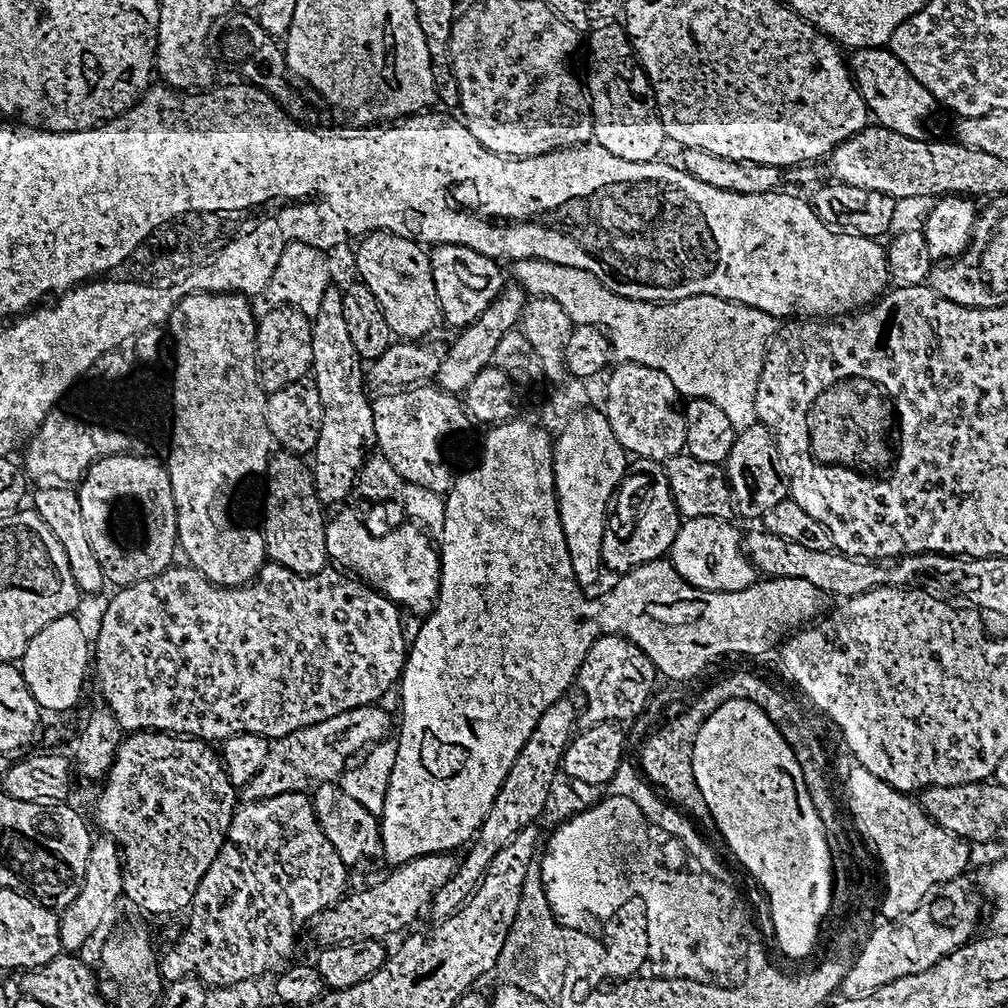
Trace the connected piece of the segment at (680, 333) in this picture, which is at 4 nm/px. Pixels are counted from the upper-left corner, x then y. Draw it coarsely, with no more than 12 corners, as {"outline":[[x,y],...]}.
{"outline":[[517,260],[525,293],[607,333],[617,361],[661,368],[737,430],[770,314],[717,296],[631,300],[594,274]]}

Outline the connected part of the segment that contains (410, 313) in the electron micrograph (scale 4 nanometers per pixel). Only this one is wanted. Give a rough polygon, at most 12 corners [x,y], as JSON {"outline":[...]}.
{"outline":[[393,232],[356,246],[357,277],[393,337],[442,320],[431,255]]}

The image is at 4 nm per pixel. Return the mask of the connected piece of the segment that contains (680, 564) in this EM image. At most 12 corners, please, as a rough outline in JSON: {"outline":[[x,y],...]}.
{"outline":[[724,518],[681,523],[670,563],[687,584],[741,588],[742,536]]}

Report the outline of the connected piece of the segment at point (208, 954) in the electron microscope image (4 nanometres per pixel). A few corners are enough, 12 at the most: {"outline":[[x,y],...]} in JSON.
{"outline":[[303,791],[241,803],[168,978],[264,978],[345,895]]}

